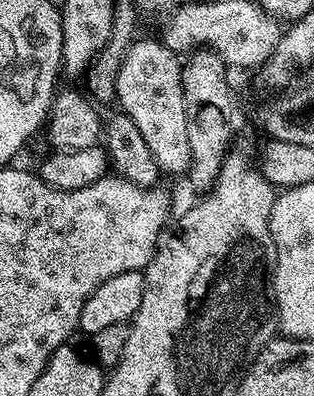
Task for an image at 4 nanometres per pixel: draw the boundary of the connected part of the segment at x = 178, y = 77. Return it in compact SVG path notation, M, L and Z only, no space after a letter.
M135 40L118 68L114 95L121 112L130 116L132 123L140 131L144 143L148 143L148 151L152 151L152 159L158 164L159 170L166 173L185 174L190 167L190 148L188 147L188 119L184 107L184 89L182 87L182 66L179 54L169 49L161 40Z

